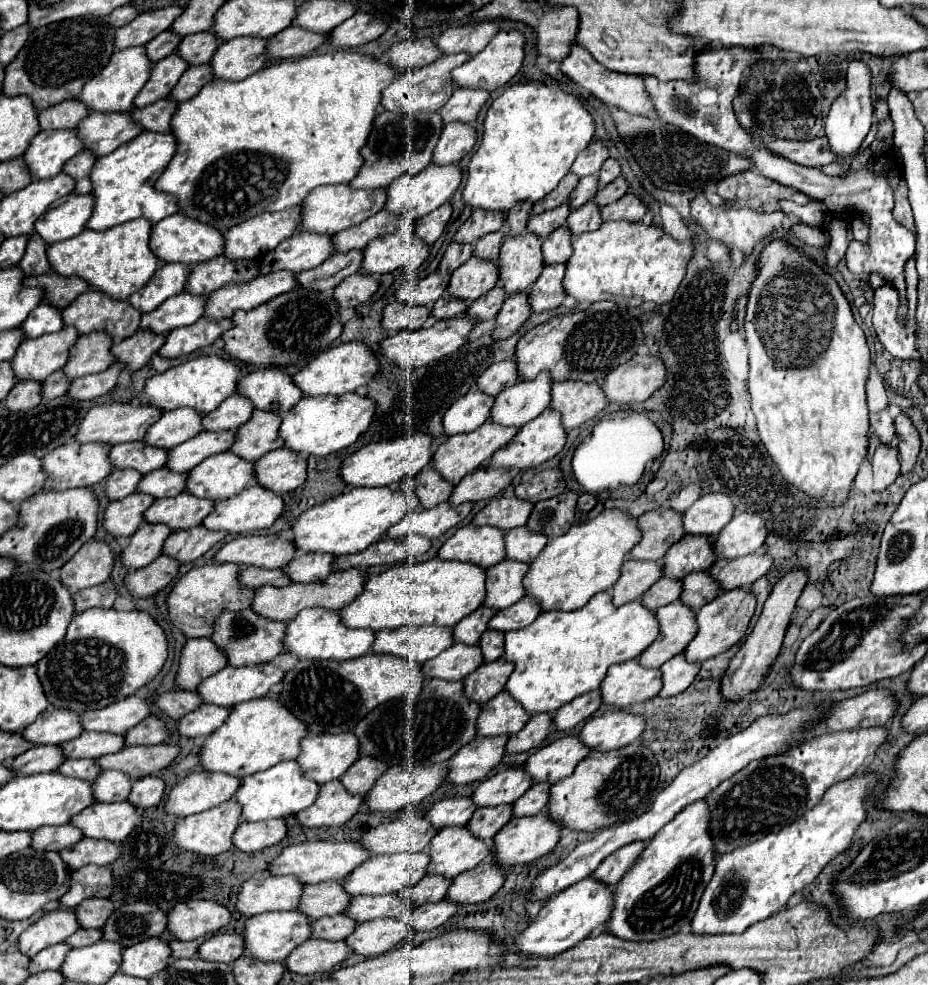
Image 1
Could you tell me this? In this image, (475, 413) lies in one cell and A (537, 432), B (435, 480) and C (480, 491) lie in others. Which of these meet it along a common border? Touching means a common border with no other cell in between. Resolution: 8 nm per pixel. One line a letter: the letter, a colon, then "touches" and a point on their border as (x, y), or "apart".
A: apart
B: apart
C: apart

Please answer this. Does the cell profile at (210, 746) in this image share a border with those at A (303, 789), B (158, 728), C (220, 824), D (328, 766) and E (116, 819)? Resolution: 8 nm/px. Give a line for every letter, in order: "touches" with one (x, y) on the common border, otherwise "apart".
A: touches (268, 768)
B: apart
C: apart
D: touches (299, 746)
E: apart

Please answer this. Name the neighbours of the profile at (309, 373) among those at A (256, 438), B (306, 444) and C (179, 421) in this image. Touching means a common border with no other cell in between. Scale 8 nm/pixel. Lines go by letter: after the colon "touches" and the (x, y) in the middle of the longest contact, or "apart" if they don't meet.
A: apart
B: touches (328, 395)
C: apart

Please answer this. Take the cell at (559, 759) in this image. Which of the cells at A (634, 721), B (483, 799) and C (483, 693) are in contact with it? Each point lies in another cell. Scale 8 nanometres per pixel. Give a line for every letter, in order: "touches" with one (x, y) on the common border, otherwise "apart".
A: touches (583, 744)
B: touches (526, 775)
C: apart

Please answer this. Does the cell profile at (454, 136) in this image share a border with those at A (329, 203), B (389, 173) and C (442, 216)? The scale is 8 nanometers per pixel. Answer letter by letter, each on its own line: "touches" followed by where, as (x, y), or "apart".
A: apart
B: touches (436, 143)
C: apart

